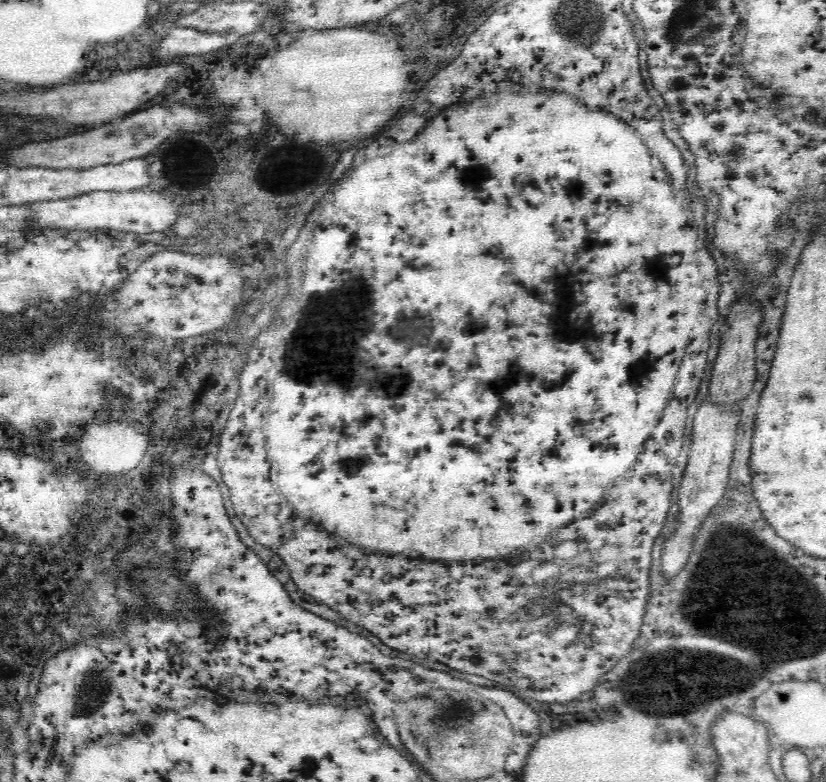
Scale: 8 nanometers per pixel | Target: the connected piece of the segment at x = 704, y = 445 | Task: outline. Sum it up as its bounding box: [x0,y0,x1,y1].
[659,402,740,582]

